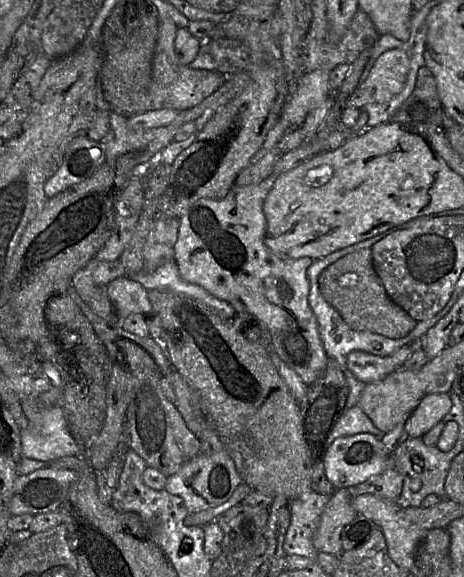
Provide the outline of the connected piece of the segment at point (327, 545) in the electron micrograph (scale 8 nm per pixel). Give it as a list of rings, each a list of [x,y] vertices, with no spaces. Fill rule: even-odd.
[[[347,488],[336,489],[325,505],[320,522],[313,538],[317,552],[339,556],[343,550],[341,533],[357,513],[351,505],[353,496]]]

